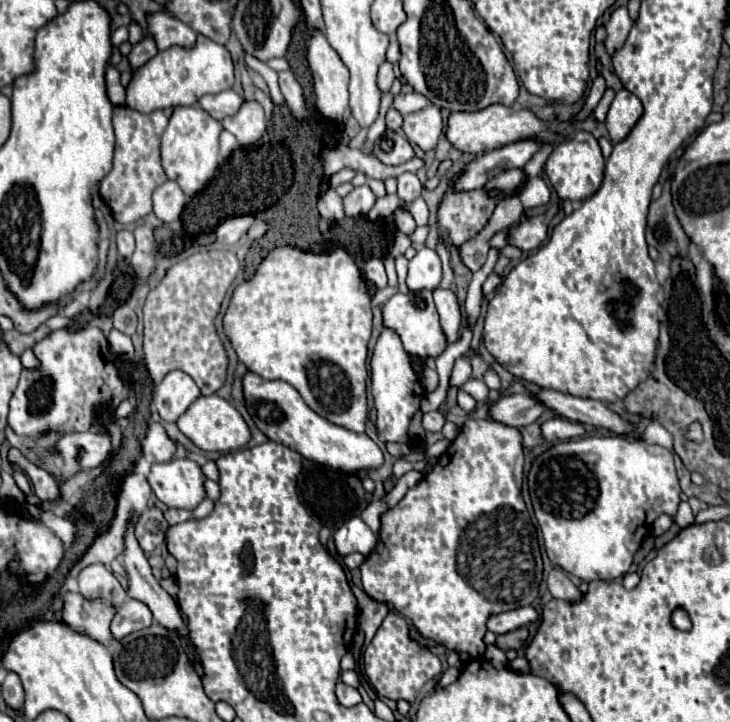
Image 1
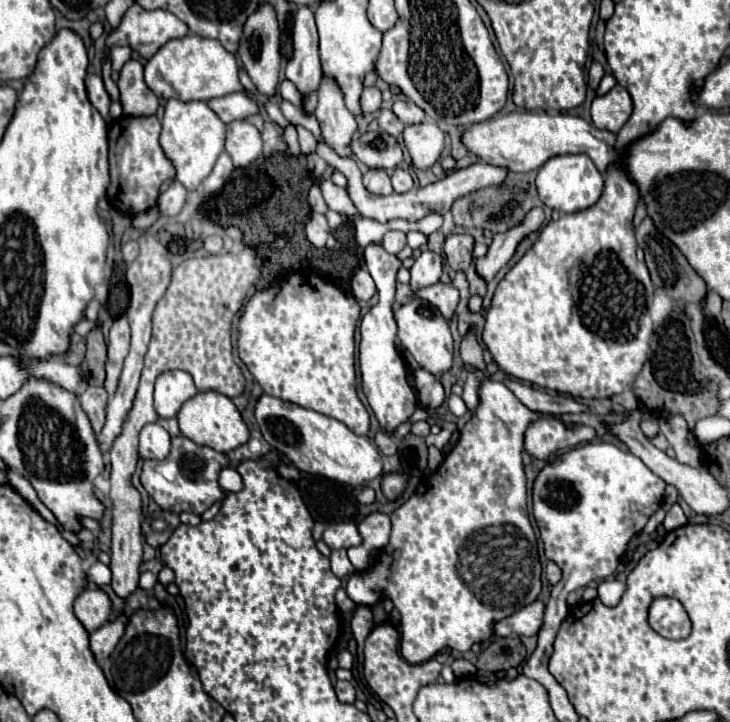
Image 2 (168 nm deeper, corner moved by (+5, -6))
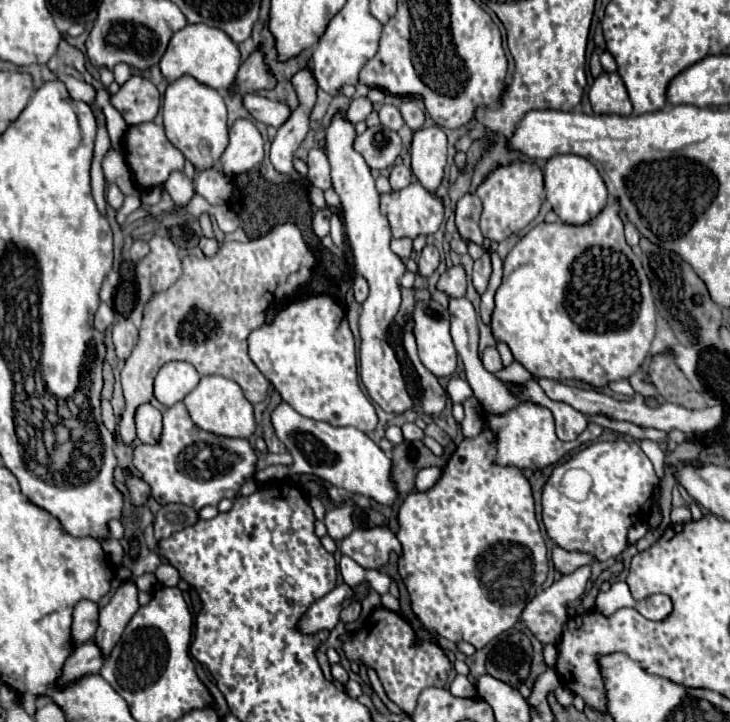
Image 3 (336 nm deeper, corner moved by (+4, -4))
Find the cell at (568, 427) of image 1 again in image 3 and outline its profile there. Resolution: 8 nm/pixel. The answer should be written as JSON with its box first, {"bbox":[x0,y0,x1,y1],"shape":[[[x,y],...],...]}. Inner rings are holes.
{"bbox":[487,404,603,470],"shape":[[[521,404],[503,416],[489,416],[487,424],[497,434],[497,462],[505,464],[505,466],[517,466],[521,470],[523,468],[541,470],[549,464],[555,464],[563,454],[567,454],[569,450],[573,450],[585,442],[599,438],[603,432],[601,426],[589,424],[587,430],[581,433],[577,440],[563,442],[555,434],[555,424],[553,424],[551,412],[547,408],[539,408],[535,404]]]}

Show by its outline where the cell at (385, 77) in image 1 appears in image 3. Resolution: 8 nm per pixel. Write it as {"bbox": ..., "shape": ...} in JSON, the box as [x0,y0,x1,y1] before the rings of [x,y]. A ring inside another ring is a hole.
{"bbox":[345,96,373,124],"shape":[[[365,96],[365,98],[353,98],[349,110],[345,112],[345,118],[347,118],[349,122],[357,124],[357,122],[365,120],[365,118],[371,114],[371,110],[373,110],[373,104],[371,104],[371,100],[369,100],[367,96]]]}

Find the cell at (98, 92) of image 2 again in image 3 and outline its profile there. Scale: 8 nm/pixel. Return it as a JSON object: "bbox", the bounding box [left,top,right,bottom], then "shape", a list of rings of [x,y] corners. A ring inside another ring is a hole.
{"bbox":[59,74,95,104],"shape":[[[59,74],[59,80],[65,82],[69,94],[73,100],[83,100],[87,104],[95,104],[95,88],[93,84],[85,82],[85,80],[79,80],[79,78],[73,78],[73,76],[67,76],[67,74]]]}

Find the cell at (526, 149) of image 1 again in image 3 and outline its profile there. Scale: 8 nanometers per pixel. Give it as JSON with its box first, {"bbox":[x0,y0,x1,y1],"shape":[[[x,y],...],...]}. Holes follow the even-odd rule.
{"bbox":[381,182,443,238],"shape":[[[413,182],[399,192],[381,194],[381,214],[389,220],[393,238],[435,234],[441,226],[443,212],[443,200],[425,190],[419,182]]]}

